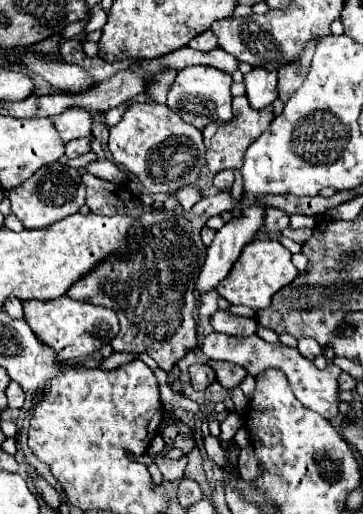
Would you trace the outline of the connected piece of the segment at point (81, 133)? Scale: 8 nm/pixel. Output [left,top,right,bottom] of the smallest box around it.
[49,107,91,143]

